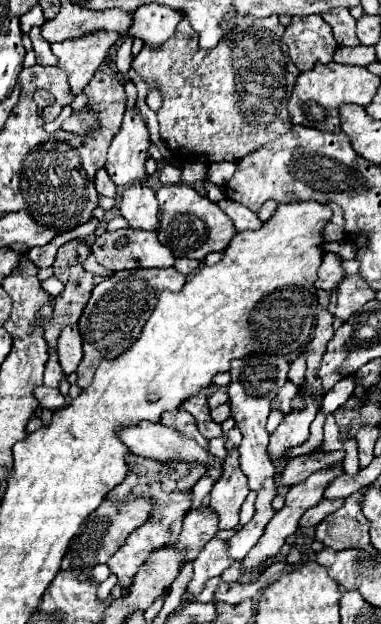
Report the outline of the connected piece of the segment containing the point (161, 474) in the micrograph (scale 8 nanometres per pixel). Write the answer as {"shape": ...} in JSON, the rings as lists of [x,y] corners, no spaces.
{"shape":[[[127,454],[127,466],[129,466],[127,478],[107,494],[107,500],[133,500],[139,496],[151,496],[151,500],[155,500],[155,510],[151,512],[151,520],[147,520],[147,524],[135,528],[135,532],[131,532],[131,536],[115,552],[115,556],[111,556],[111,560],[107,560],[107,566],[117,576],[117,584],[121,588],[131,586],[133,576],[137,574],[139,566],[145,562],[145,558],[153,550],[175,544],[175,540],[179,538],[179,532],[181,532],[183,516],[191,510],[193,486],[207,472],[207,468],[203,468],[203,464],[179,464],[179,462],[159,464],[155,460],[147,460],[147,458],[141,458],[135,454]]]}

